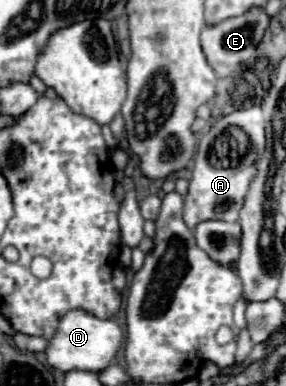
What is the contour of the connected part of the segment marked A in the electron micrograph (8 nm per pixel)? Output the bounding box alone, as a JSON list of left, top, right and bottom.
[184,106,264,228]

